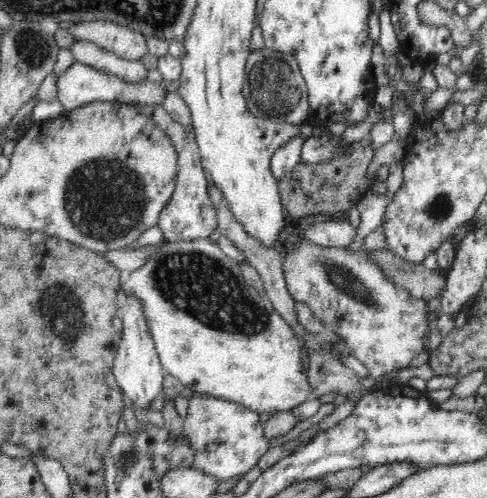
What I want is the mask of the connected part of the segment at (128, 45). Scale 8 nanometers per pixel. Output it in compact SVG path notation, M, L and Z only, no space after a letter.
M111 21L70 22L69 32L74 40L88 40L130 60L141 60L149 53L147 39L136 30Z

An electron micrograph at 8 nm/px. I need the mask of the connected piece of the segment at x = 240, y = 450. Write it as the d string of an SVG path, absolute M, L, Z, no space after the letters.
M198 393L192 394L188 402L184 434L190 438L195 451L192 468L214 475L218 480L228 480L247 474L268 451L269 440L262 430L263 417L256 411L238 403Z

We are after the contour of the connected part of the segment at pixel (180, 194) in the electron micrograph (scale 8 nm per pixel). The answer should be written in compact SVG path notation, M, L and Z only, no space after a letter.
M129 104L130 108L139 110L140 113L148 115L156 125L162 126L162 131L168 134L178 153L177 181L174 192L167 200L166 206L160 211L158 217L158 228L164 232L166 242L193 241L198 237L206 239L214 230L217 230L217 212L212 208L210 200L209 182L207 174L204 174L204 167L200 164L200 151L197 140L194 137L194 130L183 128L177 122L171 120L171 116L163 107Z

